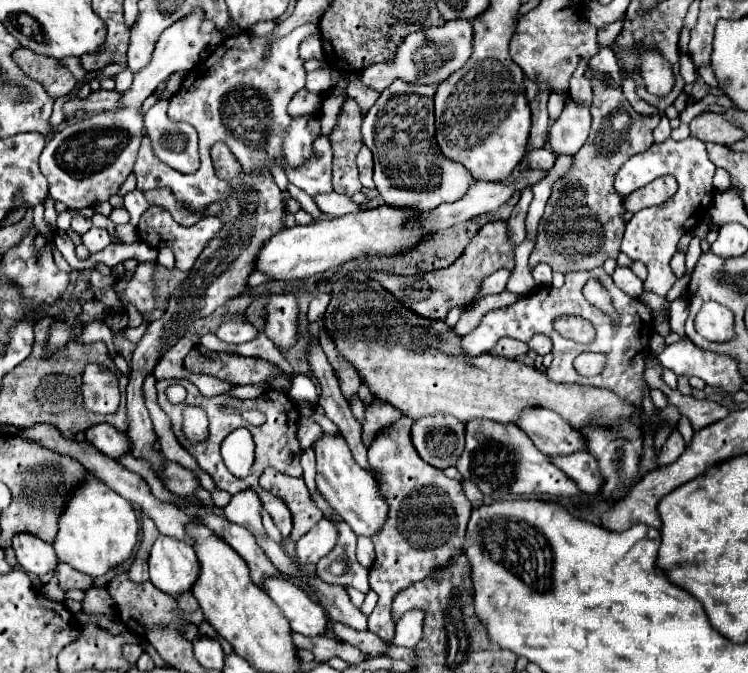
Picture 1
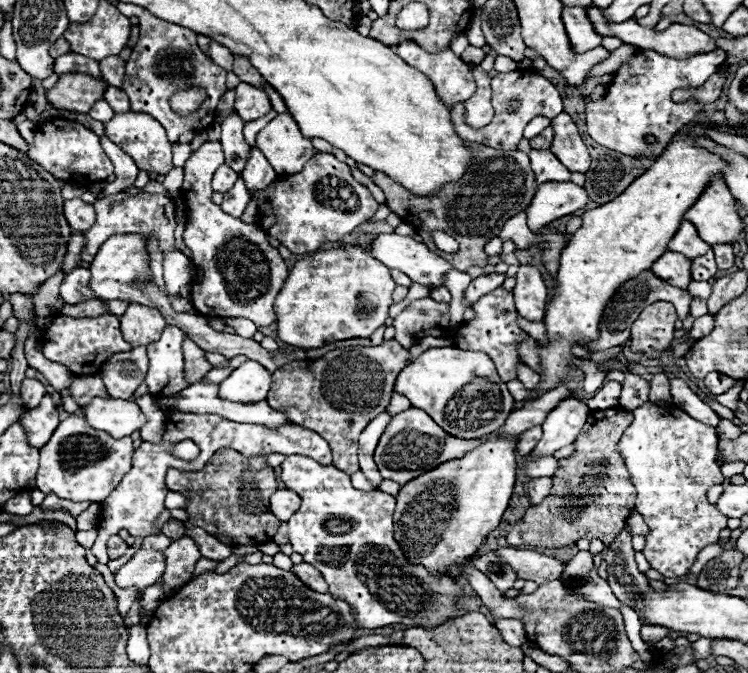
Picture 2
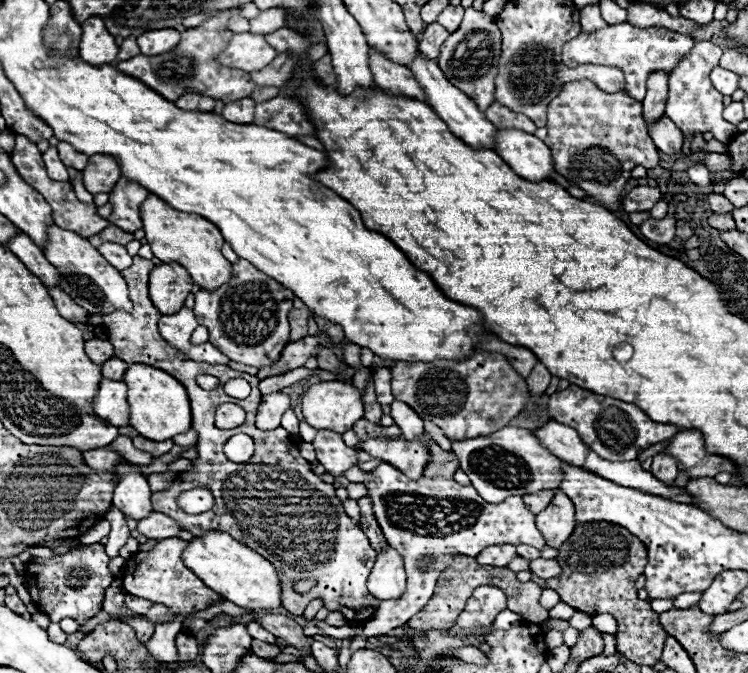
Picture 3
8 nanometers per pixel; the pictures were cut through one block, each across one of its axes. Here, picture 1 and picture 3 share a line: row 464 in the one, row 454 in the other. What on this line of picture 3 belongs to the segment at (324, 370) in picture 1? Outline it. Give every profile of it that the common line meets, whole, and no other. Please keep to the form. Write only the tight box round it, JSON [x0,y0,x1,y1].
[358,450,384,472]

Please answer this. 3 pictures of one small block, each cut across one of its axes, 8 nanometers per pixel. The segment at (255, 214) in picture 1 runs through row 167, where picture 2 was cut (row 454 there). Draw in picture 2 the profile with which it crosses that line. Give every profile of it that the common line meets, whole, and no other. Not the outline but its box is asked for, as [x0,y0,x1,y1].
[166,448,280,546]

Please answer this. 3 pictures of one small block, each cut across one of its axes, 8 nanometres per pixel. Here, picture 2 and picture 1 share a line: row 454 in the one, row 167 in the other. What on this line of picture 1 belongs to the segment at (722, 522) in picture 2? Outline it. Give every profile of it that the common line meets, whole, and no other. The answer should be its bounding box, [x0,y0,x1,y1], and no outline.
[616,136,716,296]

